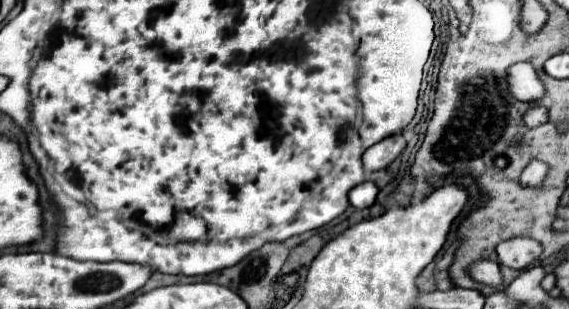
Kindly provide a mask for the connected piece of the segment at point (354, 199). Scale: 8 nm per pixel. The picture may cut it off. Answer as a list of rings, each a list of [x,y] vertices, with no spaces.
[[[362,182],[350,190],[348,198],[354,208],[368,208],[374,204],[376,194],[378,194],[378,188],[374,182]]]

